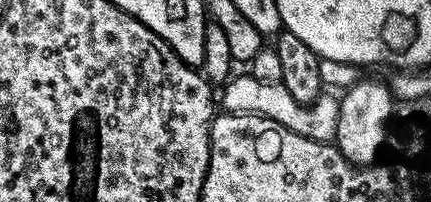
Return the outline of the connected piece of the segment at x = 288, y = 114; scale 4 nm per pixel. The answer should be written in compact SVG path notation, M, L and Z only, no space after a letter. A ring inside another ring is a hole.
M249 72L230 77L229 81L224 83L222 92L219 94L221 102L226 111L230 114L262 114L271 120L275 120L279 126L287 128L291 132L299 132L299 136L307 136L316 142L332 143L337 137L339 128L339 108L340 101L336 97L332 98L332 93L322 93L321 97L313 103L312 106L299 104L291 92L282 86L280 82L264 83L252 77Z

